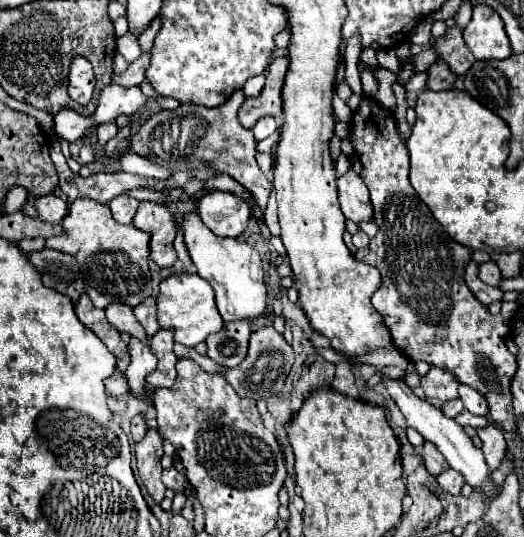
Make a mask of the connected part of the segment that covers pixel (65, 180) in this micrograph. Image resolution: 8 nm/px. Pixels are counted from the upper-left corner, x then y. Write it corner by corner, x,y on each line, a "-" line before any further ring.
50,141
49,152
54,166
56,166
56,174
60,180
60,190
68,196
68,200
76,200
76,198
92,198
96,202
106,204
108,200
112,200
114,196
132,190
132,188
142,188
146,184
152,184
152,178
144,178
144,176
134,176
128,172
114,172
114,174
106,174
106,172
98,172
92,174
88,178
82,178
80,174
72,172
66,164
66,158
60,150
60,144
57,141

